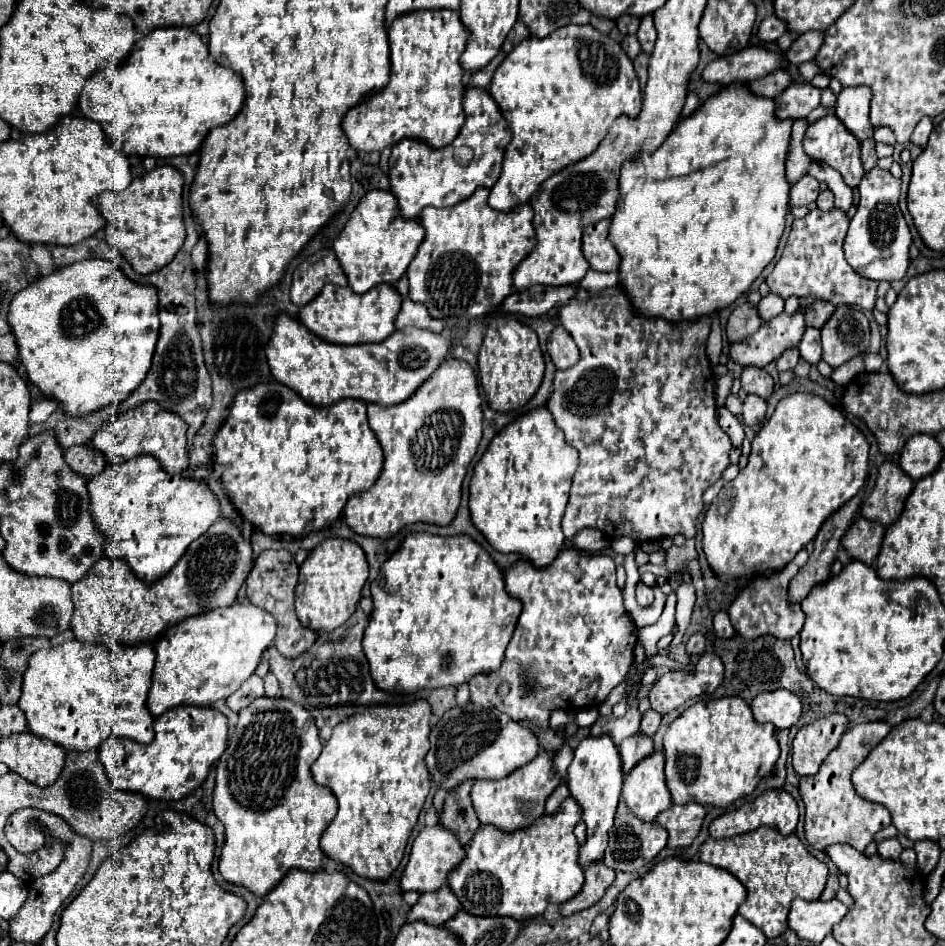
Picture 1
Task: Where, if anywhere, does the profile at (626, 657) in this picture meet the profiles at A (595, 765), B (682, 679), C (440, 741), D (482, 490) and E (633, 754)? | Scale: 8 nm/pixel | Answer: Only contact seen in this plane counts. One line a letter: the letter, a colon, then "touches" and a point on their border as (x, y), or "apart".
A: apart
B: apart
C: touches (496, 709)
D: touches (544, 565)
E: apart

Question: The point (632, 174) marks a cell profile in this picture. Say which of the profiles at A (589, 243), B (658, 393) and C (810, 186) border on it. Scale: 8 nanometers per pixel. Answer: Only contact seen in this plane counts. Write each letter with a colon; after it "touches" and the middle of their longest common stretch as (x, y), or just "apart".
A: touches (614, 245)
B: touches (658, 317)
C: touches (789, 195)

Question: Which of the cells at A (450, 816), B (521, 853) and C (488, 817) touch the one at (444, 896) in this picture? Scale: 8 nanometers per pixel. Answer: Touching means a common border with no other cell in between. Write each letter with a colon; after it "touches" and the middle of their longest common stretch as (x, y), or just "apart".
A: apart
B: touches (454, 894)
C: apart

